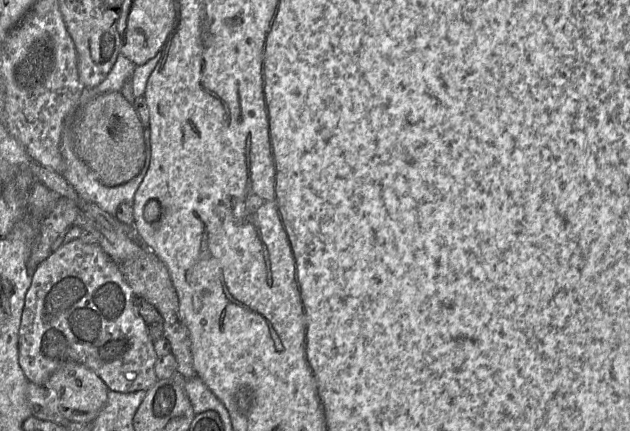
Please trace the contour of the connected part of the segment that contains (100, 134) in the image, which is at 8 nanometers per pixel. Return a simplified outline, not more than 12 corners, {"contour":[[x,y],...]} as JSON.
{"contour":[[120,92],[71,119],[74,151],[107,187],[137,176],[144,127]]}

